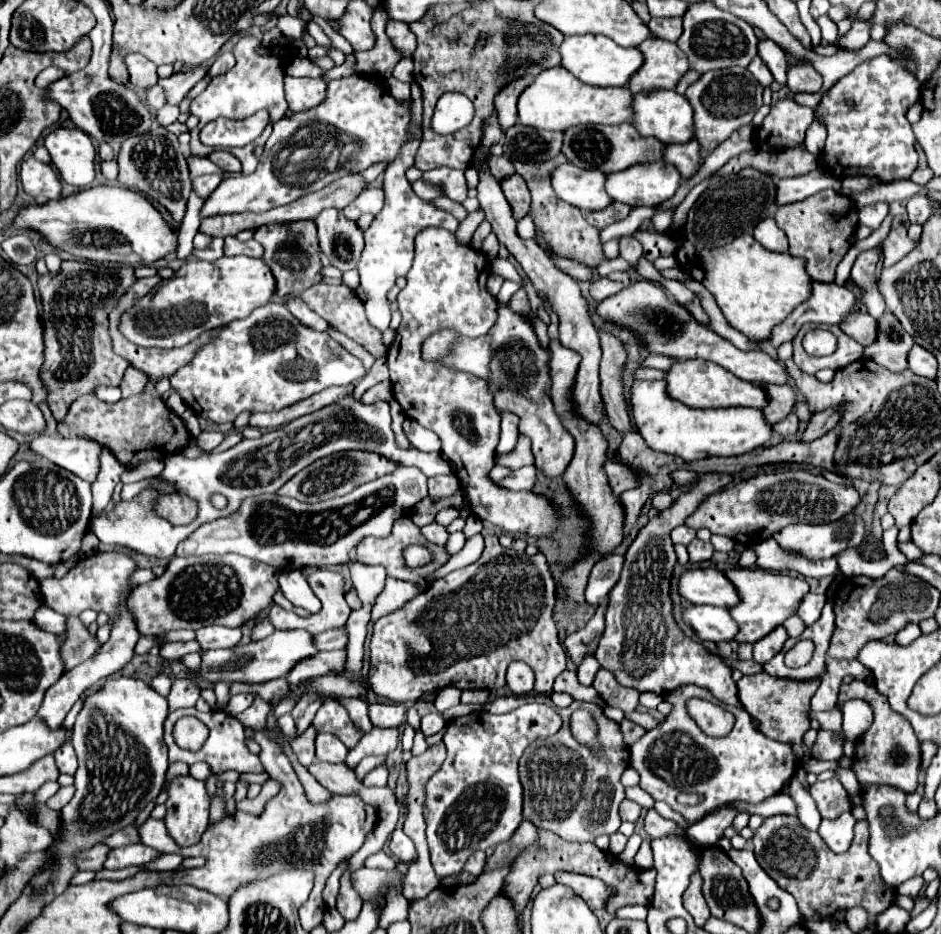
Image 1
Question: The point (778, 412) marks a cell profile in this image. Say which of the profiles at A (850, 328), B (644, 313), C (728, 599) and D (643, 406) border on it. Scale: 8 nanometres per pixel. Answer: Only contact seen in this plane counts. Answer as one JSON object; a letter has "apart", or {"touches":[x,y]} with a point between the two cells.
{"A":"apart","B":{"touches":[776,383]},"C":"apart","D":{"touches":[765,418]}}

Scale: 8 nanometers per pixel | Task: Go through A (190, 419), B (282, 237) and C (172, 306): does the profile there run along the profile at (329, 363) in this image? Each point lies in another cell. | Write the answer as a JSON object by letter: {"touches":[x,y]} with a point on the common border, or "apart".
{"A":{"touches":[194,411]},"B":{"touches":[278,299]},"C":{"touches":[244,317]}}

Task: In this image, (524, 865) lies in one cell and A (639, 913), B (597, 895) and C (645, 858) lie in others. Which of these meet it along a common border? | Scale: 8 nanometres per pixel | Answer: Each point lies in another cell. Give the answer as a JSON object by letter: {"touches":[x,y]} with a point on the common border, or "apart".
{"A":{"touches":[630,905]},"B":{"touches":[590,876]},"C":{"touches":[642,867]}}

